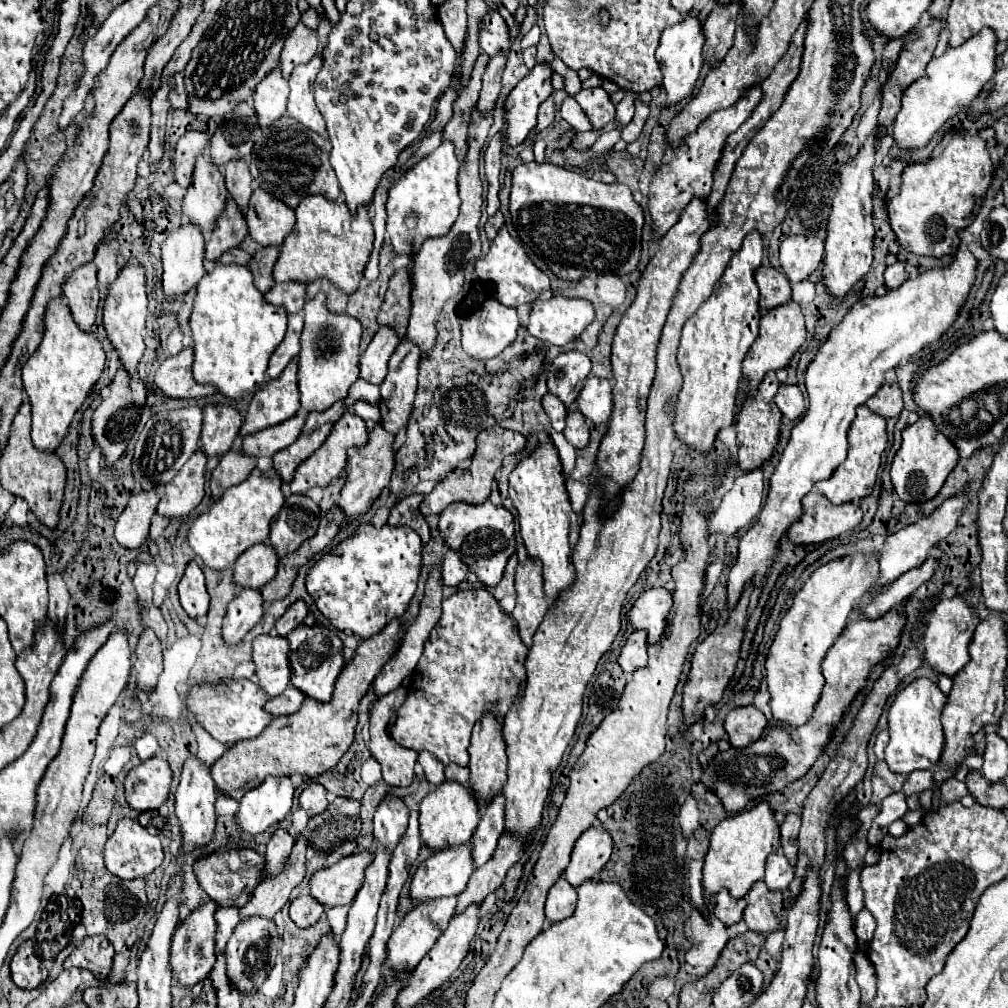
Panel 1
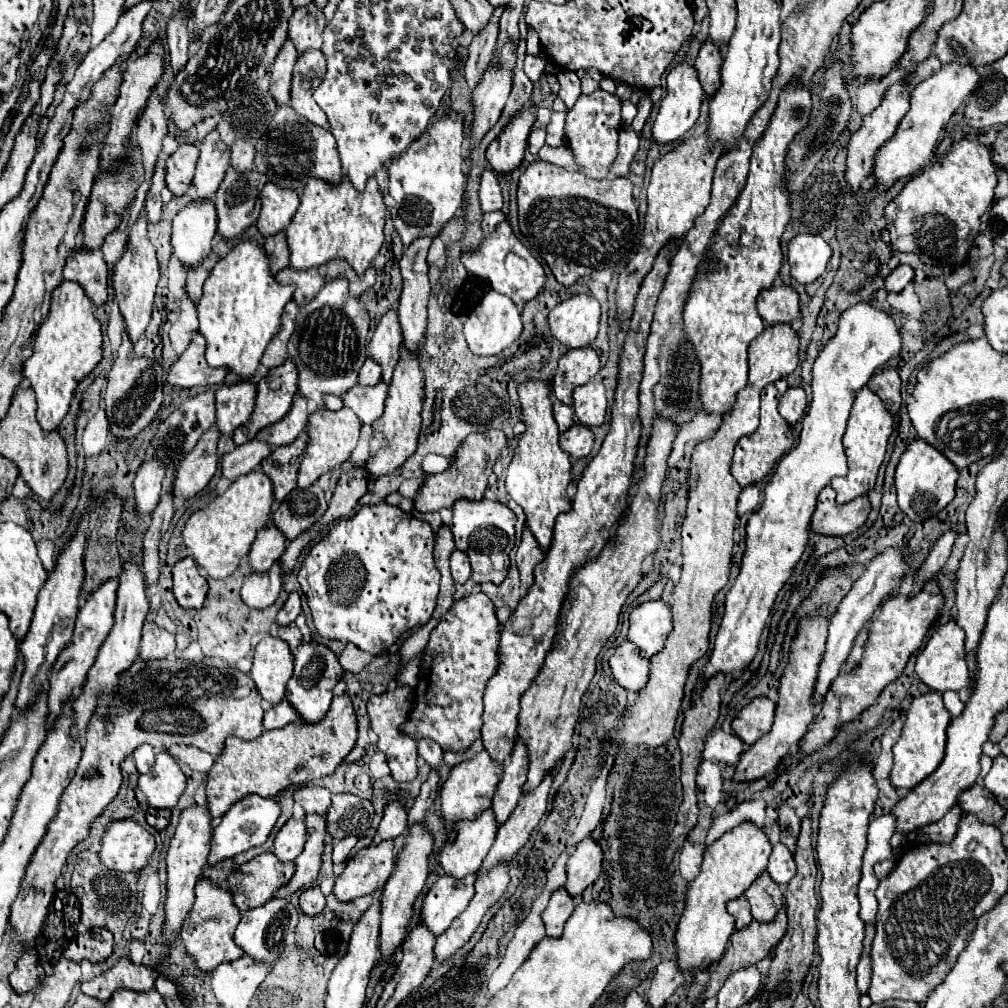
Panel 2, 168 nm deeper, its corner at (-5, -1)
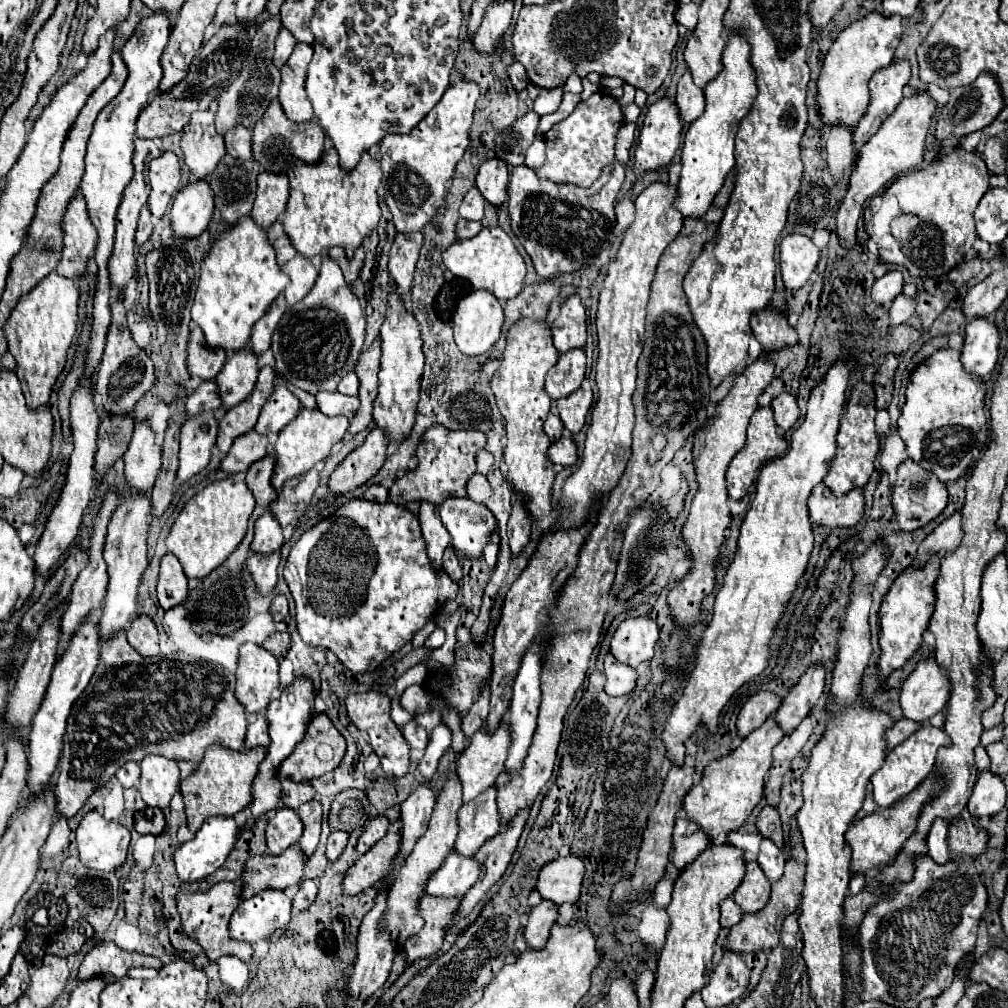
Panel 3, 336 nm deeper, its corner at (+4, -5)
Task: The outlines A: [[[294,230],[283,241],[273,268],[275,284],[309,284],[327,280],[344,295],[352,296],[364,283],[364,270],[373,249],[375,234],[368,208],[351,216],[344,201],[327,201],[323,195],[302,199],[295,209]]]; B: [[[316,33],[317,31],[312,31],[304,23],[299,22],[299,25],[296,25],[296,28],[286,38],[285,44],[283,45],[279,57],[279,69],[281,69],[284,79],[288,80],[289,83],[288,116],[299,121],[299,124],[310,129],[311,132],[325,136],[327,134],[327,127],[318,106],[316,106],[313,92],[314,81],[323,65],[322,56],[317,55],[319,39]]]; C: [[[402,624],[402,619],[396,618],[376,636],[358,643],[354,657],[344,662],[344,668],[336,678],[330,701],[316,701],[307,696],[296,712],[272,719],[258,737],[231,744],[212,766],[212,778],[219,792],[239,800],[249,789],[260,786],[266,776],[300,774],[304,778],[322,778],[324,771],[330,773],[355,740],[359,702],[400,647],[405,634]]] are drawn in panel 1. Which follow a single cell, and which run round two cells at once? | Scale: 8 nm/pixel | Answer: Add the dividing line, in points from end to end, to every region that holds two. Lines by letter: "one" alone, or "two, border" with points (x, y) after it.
A: one
B: two, border (316, 55), (308, 62), (298, 64), (289, 75), (289, 80)
C: one

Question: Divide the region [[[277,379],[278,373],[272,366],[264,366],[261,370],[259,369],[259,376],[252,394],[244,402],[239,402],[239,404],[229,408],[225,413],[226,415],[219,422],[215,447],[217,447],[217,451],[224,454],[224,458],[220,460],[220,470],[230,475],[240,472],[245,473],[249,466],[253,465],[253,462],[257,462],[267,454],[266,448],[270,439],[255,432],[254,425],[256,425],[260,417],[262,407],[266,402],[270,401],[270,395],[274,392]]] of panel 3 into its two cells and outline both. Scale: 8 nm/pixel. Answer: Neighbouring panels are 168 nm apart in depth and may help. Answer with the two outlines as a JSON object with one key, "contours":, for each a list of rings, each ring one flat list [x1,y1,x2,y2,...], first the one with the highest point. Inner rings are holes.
{"contours":[[[264,366,259,369,259,376,252,394,226,411,226,415,219,422,217,451,226,454,230,451,232,443,238,436,242,436,254,429,254,425,260,417,262,407,270,401,270,395,274,392,275,381,278,373,272,366]],[[250,430,242,436,238,436,232,443,230,451,220,460,219,469,230,475,247,472,253,462,257,462,267,454,267,446,270,439]]]}

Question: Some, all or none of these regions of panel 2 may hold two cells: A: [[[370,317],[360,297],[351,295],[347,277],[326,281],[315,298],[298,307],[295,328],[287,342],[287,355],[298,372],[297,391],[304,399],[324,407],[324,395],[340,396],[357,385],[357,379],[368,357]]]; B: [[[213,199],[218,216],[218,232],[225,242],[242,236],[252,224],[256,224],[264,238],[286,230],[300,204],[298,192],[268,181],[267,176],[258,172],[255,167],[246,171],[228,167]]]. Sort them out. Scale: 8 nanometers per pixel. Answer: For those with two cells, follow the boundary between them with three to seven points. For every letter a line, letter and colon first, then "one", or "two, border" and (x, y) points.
A: one
B: two, border (268, 181), (262, 187), (259, 195), (261, 207), (256, 223)

